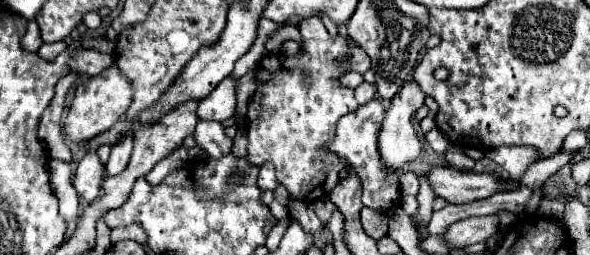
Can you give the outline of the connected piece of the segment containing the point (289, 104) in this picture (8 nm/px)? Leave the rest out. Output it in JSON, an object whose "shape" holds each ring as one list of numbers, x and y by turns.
{"shape":[[311,17,309,21,303,21,299,25,303,43,301,51,291,57,283,57,279,53,265,55,261,59,261,69,257,69,257,87,253,93,253,99,247,105,247,121,251,129,251,141,247,145,247,161,255,167,261,167,263,163,273,163,277,181,291,193,291,199,295,201,317,201,323,199,333,191,333,187,339,183,339,171,345,167,337,157,329,157,325,153,325,143,331,141,337,121,355,111,359,103,353,97,353,89,341,85,341,77,349,71,345,69,345,61,351,57,347,49,347,41,339,37,331,37,323,25,321,19]]}

